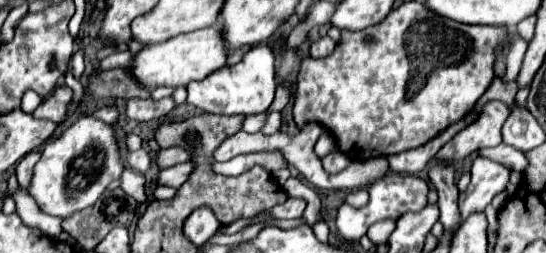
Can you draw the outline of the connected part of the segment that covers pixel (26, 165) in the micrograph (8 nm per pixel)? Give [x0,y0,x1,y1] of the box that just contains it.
[16,150,40,188]

